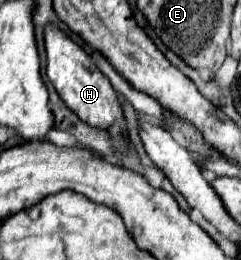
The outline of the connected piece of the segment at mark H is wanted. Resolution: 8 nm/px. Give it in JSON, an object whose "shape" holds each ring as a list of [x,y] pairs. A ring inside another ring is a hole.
{"shape":[[[45,24],[43,38],[45,38],[45,52],[47,52],[47,78],[51,80],[51,84],[55,86],[57,94],[67,104],[67,108],[71,108],[83,122],[95,128],[111,128],[111,124],[119,120],[123,112],[117,102],[117,94],[113,86],[93,64],[91,56],[53,24]]]}

